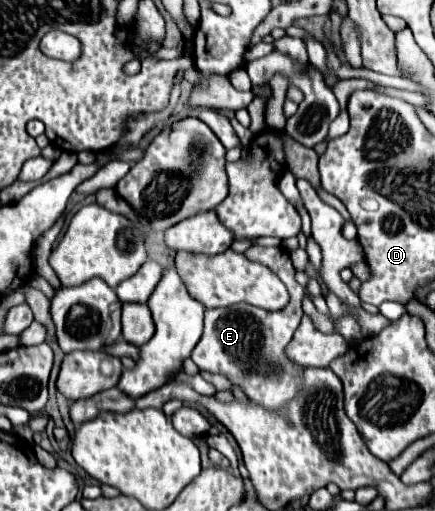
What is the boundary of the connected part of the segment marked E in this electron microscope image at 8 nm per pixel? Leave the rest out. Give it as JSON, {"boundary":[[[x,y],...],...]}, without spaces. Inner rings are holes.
{"boundary":[[[251,246],[245,250],[245,256],[249,260],[257,260],[259,264],[265,264],[279,276],[279,280],[289,290],[289,304],[277,312],[255,308],[251,304],[233,304],[229,308],[205,310],[205,332],[191,358],[199,370],[223,374],[229,382],[241,386],[249,400],[277,410],[283,408],[301,390],[303,368],[297,368],[297,364],[289,364],[289,360],[285,360],[285,344],[289,344],[303,318],[301,302],[305,290],[293,278],[295,268],[285,248]]]}

